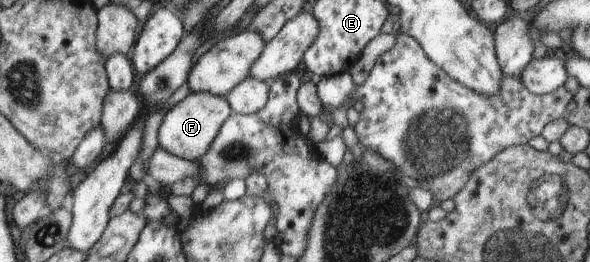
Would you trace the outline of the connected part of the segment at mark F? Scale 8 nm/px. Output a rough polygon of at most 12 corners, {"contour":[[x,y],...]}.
{"contour":[[190,91],[164,116],[160,148],[198,160],[231,111],[225,97]]}

